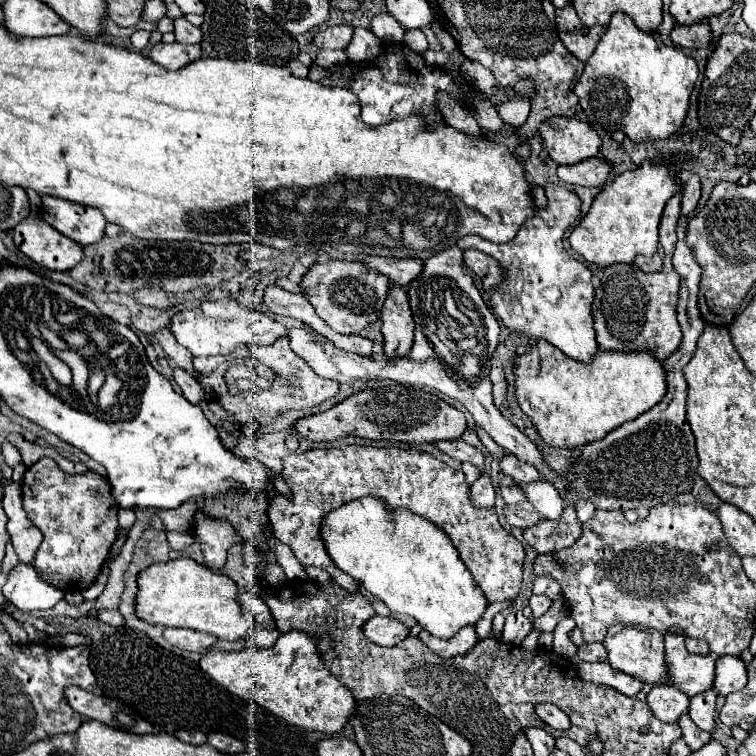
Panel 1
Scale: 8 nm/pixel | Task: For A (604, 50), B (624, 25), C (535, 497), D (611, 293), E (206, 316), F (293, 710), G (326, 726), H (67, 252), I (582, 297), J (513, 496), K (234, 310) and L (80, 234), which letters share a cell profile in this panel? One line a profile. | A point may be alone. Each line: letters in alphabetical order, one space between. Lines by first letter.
A B
C
D
E K
F G
H
I
J
L

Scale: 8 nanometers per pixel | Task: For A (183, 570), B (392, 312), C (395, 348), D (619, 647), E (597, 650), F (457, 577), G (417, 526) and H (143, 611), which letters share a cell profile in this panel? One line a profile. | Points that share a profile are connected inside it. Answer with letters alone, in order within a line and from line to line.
A H
B C
D
E
F G

